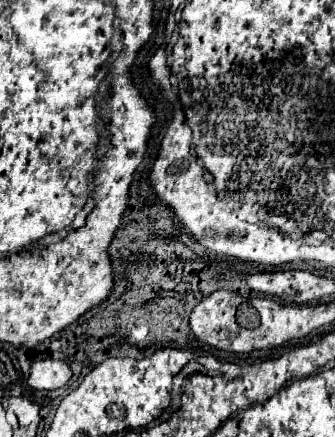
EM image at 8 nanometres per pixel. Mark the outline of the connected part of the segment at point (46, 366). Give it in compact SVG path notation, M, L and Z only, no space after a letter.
M46 358L32 364L28 386L34 390L56 390L56 388L62 388L70 380L70 376L72 376L72 370L66 362Z

